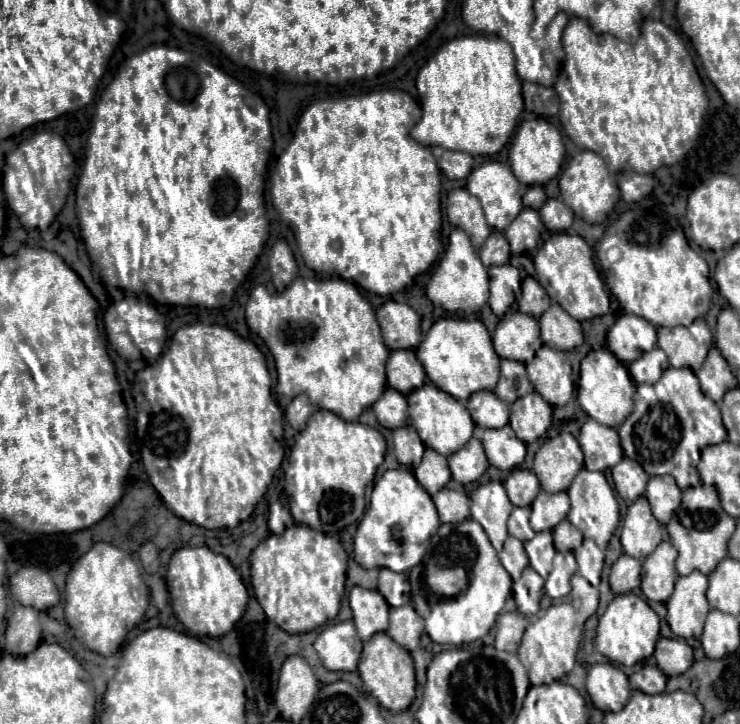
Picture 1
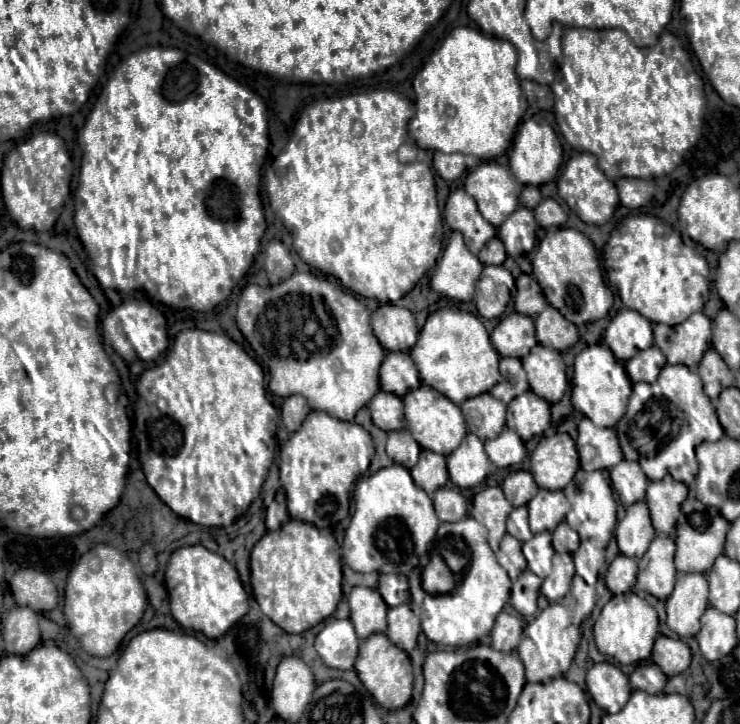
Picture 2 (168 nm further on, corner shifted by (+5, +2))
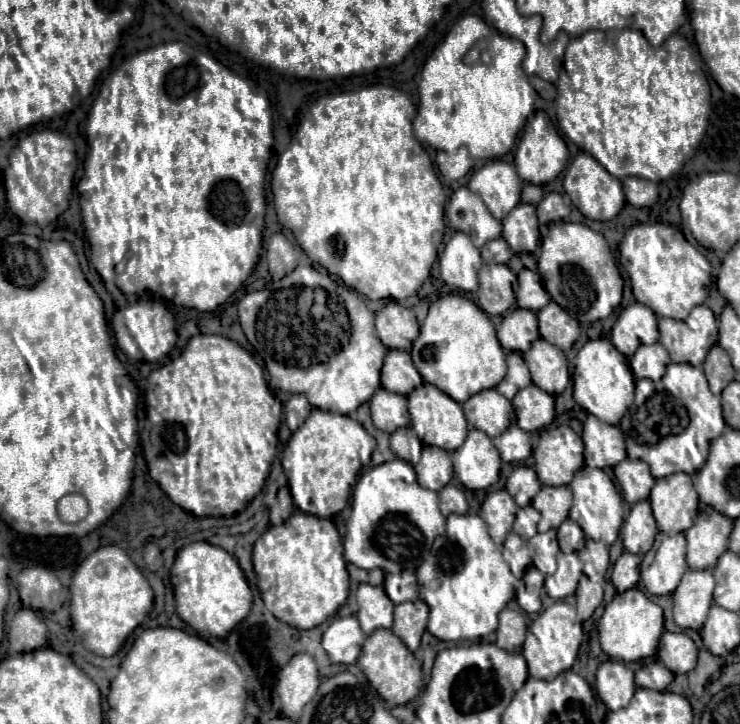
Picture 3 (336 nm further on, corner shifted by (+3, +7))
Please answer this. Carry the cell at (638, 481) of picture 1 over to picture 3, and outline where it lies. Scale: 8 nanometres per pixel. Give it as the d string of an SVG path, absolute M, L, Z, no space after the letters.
M625 458L621 464L615 466L615 478L621 488L623 498L629 504L649 498L649 492L655 484L655 478L649 472L649 466L643 460L629 460Z

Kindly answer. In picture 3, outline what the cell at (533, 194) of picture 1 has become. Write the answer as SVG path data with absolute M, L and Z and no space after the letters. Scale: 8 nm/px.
M525 184L523 186L523 192L521 192L521 202L527 202L527 204L539 204L543 198L543 190L541 186L535 186L535 184Z

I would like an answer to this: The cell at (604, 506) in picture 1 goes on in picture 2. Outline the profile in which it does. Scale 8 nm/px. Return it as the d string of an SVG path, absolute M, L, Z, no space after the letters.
M579 469L573 481L563 489L567 501L571 503L571 511L567 513L567 523L571 529L579 533L581 539L595 539L597 543L609 543L617 523L617 503L613 499L613 491L602 471L583 471Z

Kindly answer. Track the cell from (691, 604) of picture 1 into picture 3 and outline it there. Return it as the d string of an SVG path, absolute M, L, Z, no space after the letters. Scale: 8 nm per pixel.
M687 570L673 592L673 618L679 628L701 630L713 602L715 580L711 570Z

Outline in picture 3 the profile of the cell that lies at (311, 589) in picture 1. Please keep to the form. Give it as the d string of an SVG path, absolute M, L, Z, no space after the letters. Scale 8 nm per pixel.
M297 512L285 524L271 526L253 548L257 586L269 612L281 622L309 630L325 622L347 600L349 574L343 544L332 520Z

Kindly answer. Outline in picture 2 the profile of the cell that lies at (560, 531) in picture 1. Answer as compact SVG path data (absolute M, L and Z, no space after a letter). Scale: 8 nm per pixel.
M561 521L553 531L553 547L557 553L573 553L579 547L579 535L565 521Z

